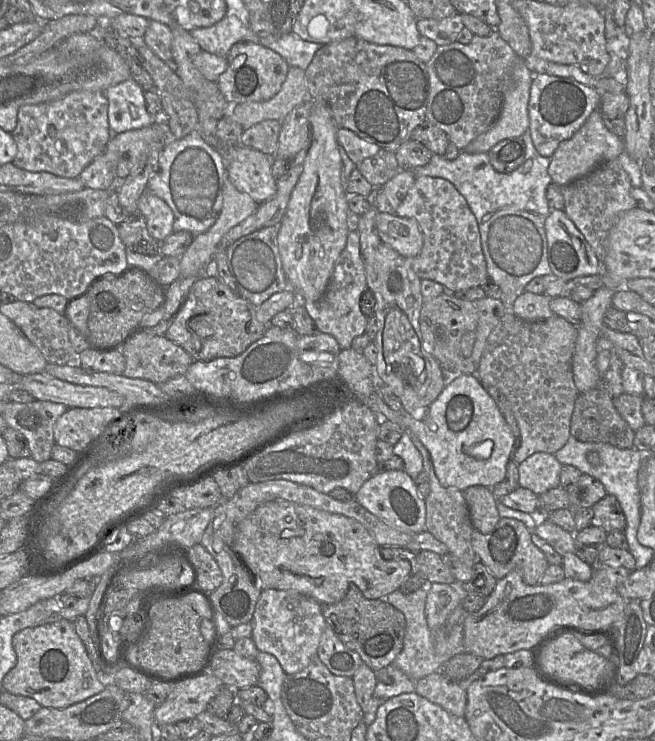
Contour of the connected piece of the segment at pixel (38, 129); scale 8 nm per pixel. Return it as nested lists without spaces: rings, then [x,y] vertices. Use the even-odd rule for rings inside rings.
[[[74,91],[66,96],[56,99],[51,102],[34,104],[34,105],[24,105],[19,108],[17,114],[17,125],[13,130],[12,137],[17,145],[17,154],[12,161],[12,164],[18,168],[30,171],[30,172],[48,172],[54,174],[56,176],[64,177],[64,178],[78,178],[80,173],[97,157],[100,153],[102,153],[106,149],[106,145],[112,136],[112,132],[108,123],[108,100],[102,91]]]

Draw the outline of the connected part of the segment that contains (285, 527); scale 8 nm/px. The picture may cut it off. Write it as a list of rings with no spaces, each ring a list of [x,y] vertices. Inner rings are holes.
[[[268,501],[261,504],[238,524],[234,534],[234,552],[257,580],[261,591],[266,589],[294,591],[301,595],[309,596],[320,604],[334,604],[341,601],[345,597],[350,584],[355,584],[366,599],[384,598],[386,595],[398,590],[410,573],[411,564],[405,559],[386,560],[380,554],[379,549],[380,546],[370,533],[356,520],[290,501]]]

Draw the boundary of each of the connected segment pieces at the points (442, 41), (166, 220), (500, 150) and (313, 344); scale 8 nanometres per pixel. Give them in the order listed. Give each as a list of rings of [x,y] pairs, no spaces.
[[[457,12],[443,19],[419,19],[417,28],[421,36],[433,40],[438,46],[443,46],[458,41],[464,24],[462,15]]]
[[[147,189],[138,201],[138,212],[143,215],[150,235],[159,242],[173,233],[174,214],[168,204]]]
[[[521,137],[500,141],[488,151],[490,163],[497,172],[511,173],[526,160],[526,146]]]
[[[318,332],[298,335],[297,355],[305,363],[333,362],[341,351],[337,340],[330,334]]]

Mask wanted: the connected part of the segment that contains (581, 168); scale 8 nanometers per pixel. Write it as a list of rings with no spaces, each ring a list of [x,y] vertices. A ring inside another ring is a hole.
[[[594,110],[583,126],[569,139],[562,141],[548,167],[552,182],[560,187],[588,175],[601,163],[617,159],[625,151],[622,138],[613,134],[604,124],[601,110]]]

